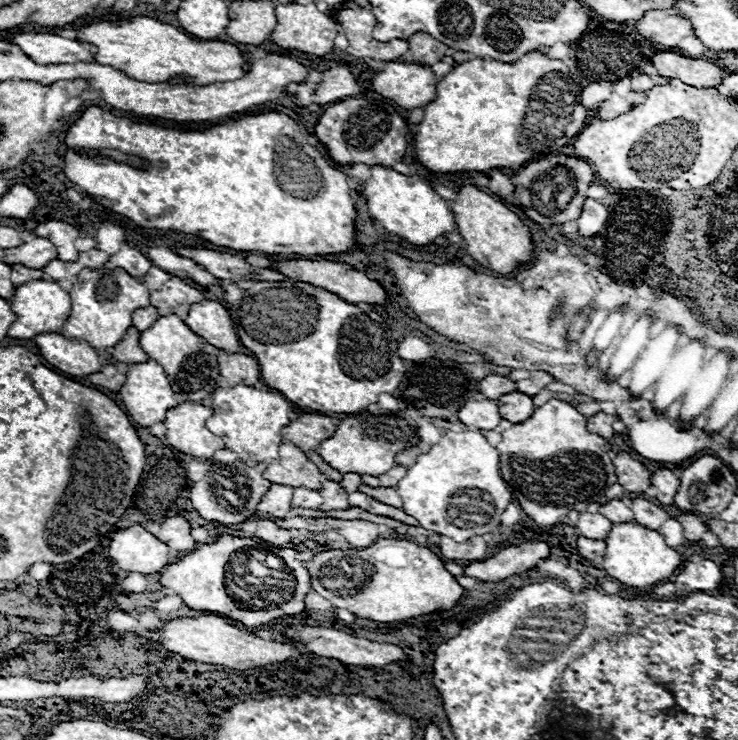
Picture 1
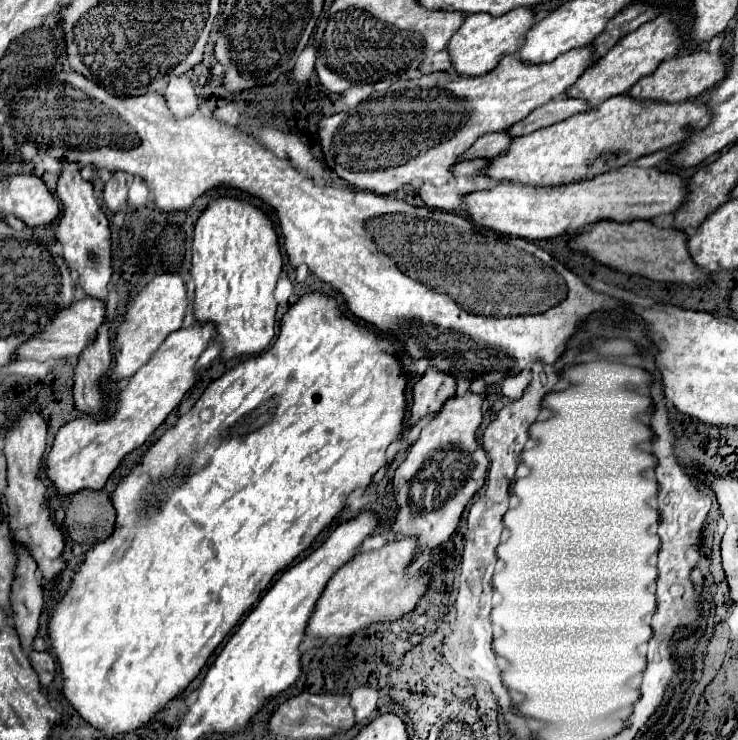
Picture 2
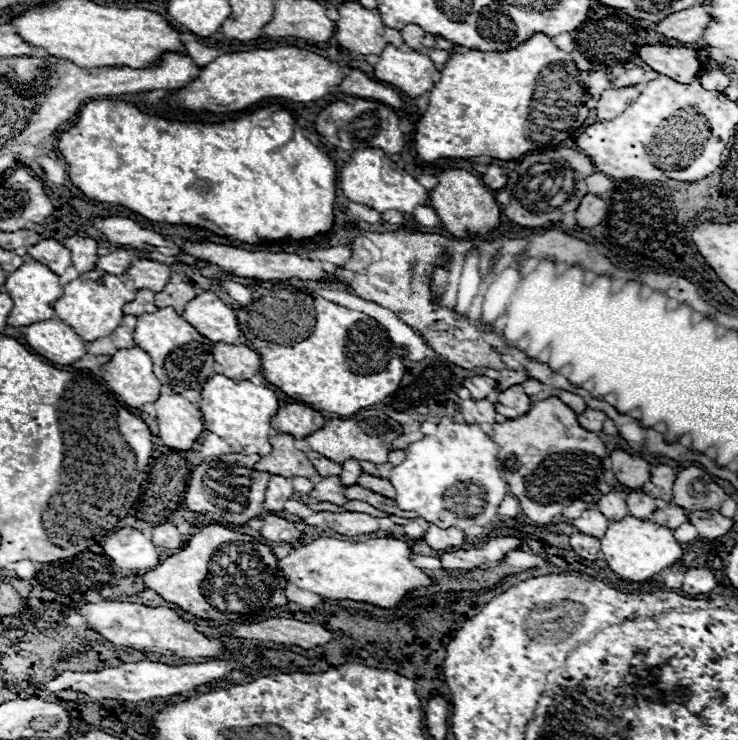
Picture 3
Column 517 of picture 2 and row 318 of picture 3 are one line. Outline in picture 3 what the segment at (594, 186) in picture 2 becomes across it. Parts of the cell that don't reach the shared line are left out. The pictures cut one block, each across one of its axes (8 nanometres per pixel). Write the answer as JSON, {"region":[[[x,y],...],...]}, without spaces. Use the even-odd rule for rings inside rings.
{"region":[[[204,292],[190,300],[182,316],[212,342],[240,342],[240,328],[234,312],[214,292]]]}

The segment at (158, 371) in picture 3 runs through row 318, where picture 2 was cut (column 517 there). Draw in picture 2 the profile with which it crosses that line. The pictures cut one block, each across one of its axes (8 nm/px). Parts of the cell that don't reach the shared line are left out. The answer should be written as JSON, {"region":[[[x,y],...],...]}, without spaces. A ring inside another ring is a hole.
{"region":[[[622,94],[604,100],[600,106],[588,108],[582,114],[570,116],[564,122],[556,122],[552,126],[534,130],[532,134],[514,138],[506,152],[488,162],[484,172],[492,176],[492,180],[506,180],[512,184],[566,186],[596,178],[604,172],[618,170],[638,160],[640,156],[678,144],[686,138],[686,124],[704,128],[708,122],[710,114],[706,104],[694,104],[692,100],[678,104],[640,104],[630,96]],[[526,172],[534,172],[534,180],[518,180],[530,178],[530,174],[526,176]]]}

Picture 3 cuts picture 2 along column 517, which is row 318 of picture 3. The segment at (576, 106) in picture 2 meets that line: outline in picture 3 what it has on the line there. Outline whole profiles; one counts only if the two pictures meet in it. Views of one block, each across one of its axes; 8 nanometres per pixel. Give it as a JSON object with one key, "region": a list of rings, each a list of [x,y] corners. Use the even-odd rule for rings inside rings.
{"region":[[[124,316],[120,322],[120,328],[116,328],[110,334],[110,340],[116,348],[134,348],[134,328],[136,328],[136,316]]]}

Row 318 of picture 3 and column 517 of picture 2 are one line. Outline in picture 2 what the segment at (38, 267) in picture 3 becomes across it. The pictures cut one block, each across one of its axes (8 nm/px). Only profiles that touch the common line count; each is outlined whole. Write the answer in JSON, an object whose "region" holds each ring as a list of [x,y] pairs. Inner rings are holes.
{"region":[[[512,8],[502,16],[492,16],[484,12],[468,14],[462,26],[458,28],[458,32],[452,36],[452,40],[446,46],[450,54],[452,70],[460,76],[482,76],[490,72],[504,56],[514,54],[520,48],[524,34],[532,28],[534,22],[536,22],[534,14],[528,8]]]}

